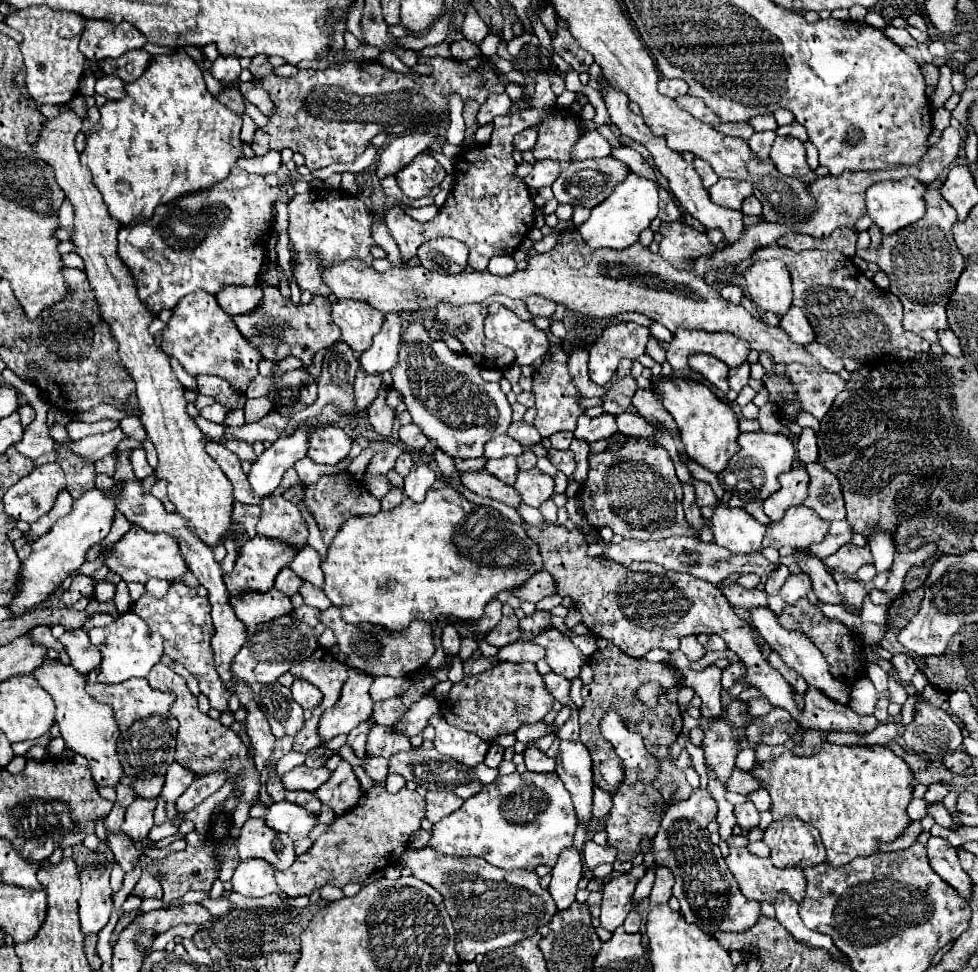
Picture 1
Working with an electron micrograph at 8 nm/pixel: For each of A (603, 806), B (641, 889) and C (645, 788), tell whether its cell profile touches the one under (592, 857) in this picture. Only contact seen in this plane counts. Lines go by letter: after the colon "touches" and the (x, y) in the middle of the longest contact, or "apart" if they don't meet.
A: apart
B: apart
C: touches (615, 849)

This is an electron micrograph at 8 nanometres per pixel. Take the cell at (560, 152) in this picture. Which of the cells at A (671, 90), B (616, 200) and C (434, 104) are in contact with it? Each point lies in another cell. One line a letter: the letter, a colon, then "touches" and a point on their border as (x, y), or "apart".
A: apart
B: apart
C: apart

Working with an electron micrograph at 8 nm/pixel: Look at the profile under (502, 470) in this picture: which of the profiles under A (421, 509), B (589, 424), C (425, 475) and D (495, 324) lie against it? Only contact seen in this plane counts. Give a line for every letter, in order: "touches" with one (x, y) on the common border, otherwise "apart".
A: apart
B: apart
C: apart
D: apart

